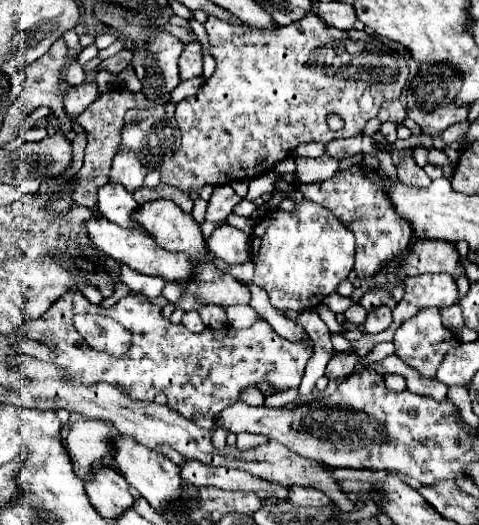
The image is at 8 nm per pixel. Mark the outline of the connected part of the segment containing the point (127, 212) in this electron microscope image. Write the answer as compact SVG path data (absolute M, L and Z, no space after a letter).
M106 184L98 192L98 210L110 222L122 228L142 228L132 218L132 212L136 208L138 202L132 198L132 194L126 188L122 188L122 184Z

